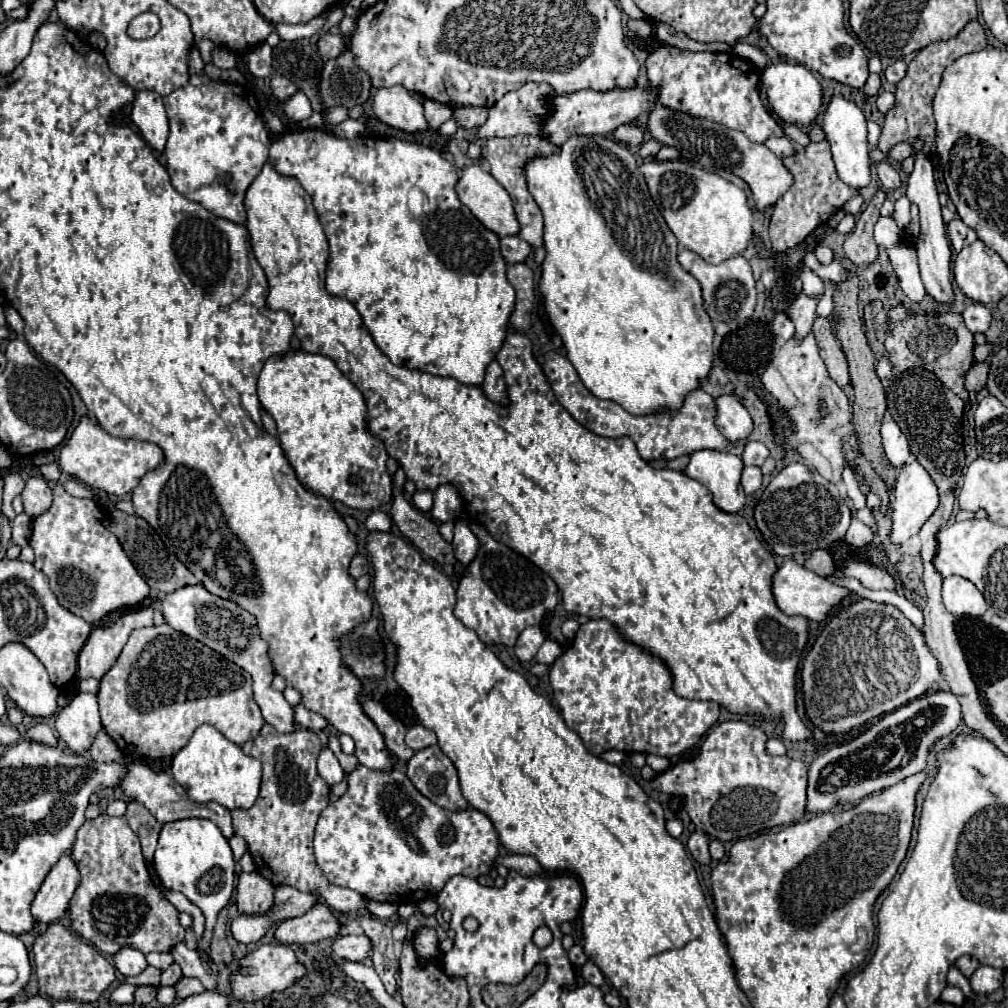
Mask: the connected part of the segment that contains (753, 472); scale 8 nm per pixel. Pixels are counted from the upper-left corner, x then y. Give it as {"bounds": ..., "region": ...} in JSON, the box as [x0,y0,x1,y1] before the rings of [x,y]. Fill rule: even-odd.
{"bounds":[741,467,761,493],"region":[[[745,467],[743,469],[743,477],[741,477],[741,485],[747,493],[755,493],[761,487],[761,469],[759,467]]]}

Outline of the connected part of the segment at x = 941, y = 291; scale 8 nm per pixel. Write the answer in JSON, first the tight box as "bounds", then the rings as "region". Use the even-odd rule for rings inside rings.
{"bounds":[907,141,955,305],"region":[[[915,141],[915,169],[909,175],[907,181],[907,197],[911,203],[917,203],[919,213],[921,213],[921,233],[917,237],[915,249],[919,257],[919,269],[921,269],[921,279],[925,285],[925,291],[929,297],[933,297],[941,305],[949,305],[955,301],[953,285],[951,285],[951,245],[945,233],[945,223],[941,219],[941,205],[935,189],[935,179],[933,179],[933,165],[927,155],[921,153],[921,141]]]}

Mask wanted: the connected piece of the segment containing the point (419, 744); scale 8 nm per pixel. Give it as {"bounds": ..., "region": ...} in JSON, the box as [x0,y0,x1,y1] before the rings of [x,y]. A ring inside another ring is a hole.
{"bounds":[405,725,437,751],"region":[[[413,725],[407,735],[405,735],[405,743],[413,749],[413,751],[419,751],[419,749],[425,749],[425,747],[431,747],[437,743],[437,735],[423,727],[423,725]]]}

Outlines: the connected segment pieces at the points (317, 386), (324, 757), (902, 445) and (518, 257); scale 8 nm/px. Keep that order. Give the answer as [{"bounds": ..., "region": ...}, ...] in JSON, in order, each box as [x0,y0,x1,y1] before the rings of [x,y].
[{"bounds":[257,351,391,509],"region":[[[305,351],[271,357],[259,375],[257,393],[277,423],[281,447],[301,483],[353,509],[377,509],[391,501],[385,445],[367,429],[367,407],[361,391],[329,357]]]},{"bounds":[317,749,345,786],"region":[[[323,749],[319,759],[317,759],[317,769],[319,769],[319,775],[329,783],[329,786],[335,785],[335,783],[341,783],[345,779],[345,771],[341,769],[337,757],[331,753],[331,749]]]},{"bounds":[881,421,909,467],"region":[[[883,421],[881,425],[881,441],[883,441],[883,449],[887,459],[899,467],[907,461],[909,457],[909,441],[907,437],[901,433],[901,429],[897,427],[895,421]]]},{"bounds":[501,235,533,265],"region":[[[511,235],[511,237],[501,237],[501,253],[505,257],[505,261],[511,265],[511,263],[521,263],[529,257],[529,253],[533,251],[533,247],[519,239],[517,235]]]}]

